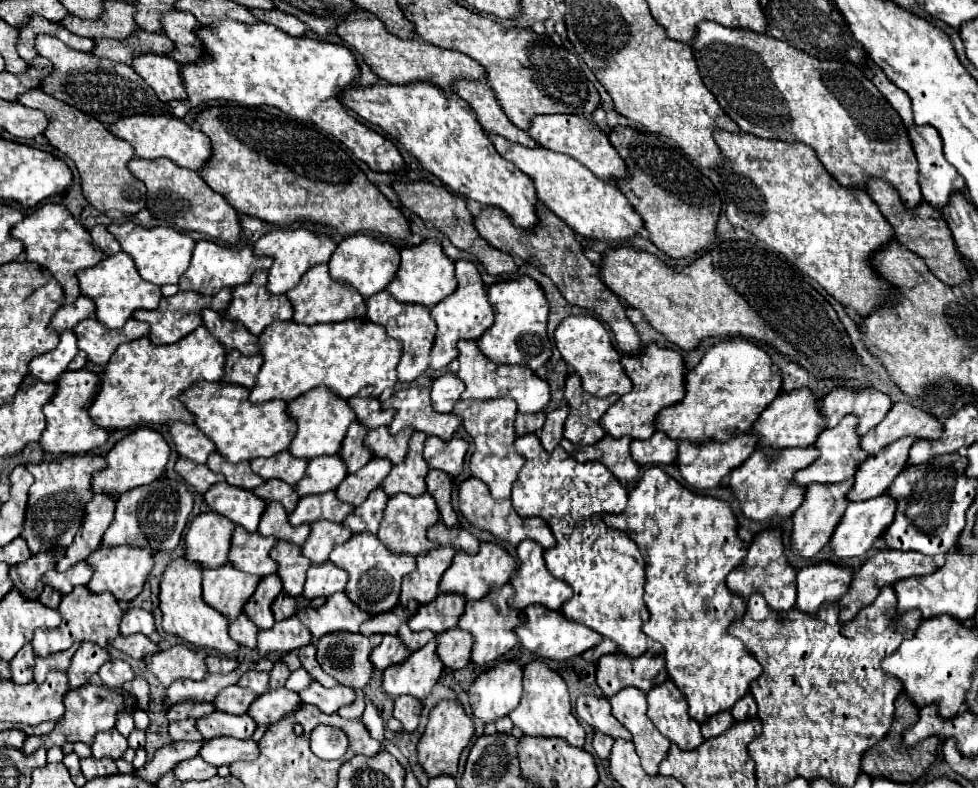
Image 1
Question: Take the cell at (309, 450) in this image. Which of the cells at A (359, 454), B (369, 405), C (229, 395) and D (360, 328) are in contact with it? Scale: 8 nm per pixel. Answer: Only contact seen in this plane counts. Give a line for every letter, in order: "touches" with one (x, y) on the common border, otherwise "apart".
A: touches (344, 436)
B: touches (351, 409)
C: touches (290, 421)
D: touches (316, 388)

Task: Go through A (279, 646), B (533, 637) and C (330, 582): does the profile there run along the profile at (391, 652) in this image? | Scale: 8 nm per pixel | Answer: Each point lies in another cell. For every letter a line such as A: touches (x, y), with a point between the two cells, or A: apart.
A: apart
B: apart
C: apart

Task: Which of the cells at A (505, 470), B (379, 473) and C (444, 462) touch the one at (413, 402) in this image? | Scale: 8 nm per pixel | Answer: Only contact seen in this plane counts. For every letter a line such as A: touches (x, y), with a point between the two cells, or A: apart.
A: touches (457, 416)
B: apart
C: touches (441, 438)

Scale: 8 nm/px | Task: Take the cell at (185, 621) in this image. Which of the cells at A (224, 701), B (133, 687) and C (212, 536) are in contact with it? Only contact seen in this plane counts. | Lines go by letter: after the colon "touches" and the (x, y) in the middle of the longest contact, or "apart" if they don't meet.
A: apart
B: apart
C: touches (194, 562)

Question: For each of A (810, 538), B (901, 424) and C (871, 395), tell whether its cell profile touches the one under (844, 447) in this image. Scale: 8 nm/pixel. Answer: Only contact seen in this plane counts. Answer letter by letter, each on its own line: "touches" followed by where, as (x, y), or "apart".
A: touches (829, 483)
B: touches (862, 448)
C: touches (854, 426)

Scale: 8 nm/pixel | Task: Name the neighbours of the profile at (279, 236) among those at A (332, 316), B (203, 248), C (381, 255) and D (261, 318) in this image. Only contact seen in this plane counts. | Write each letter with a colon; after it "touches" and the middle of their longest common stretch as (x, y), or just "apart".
A: touches (303, 275)
B: touches (261, 257)
C: touches (332, 254)
D: touches (268, 290)

